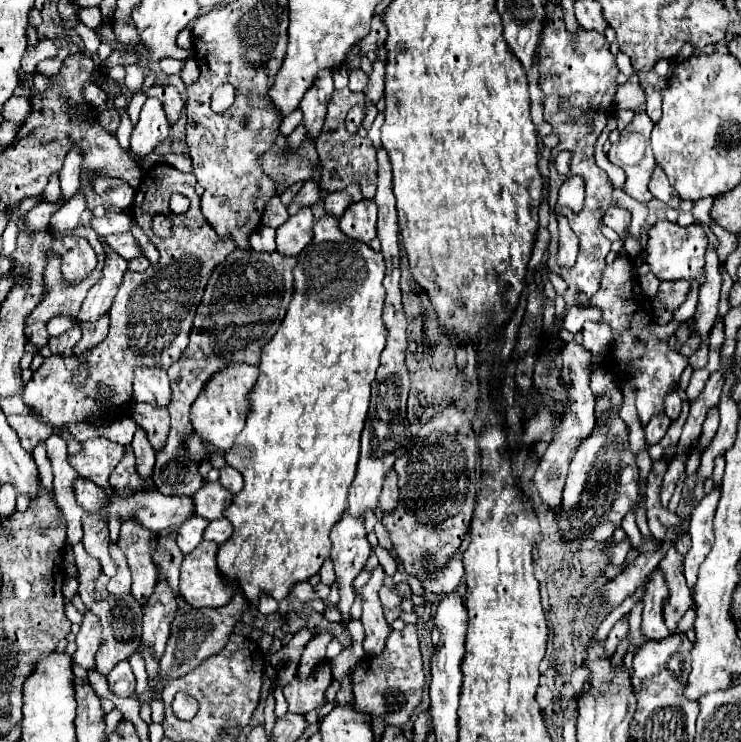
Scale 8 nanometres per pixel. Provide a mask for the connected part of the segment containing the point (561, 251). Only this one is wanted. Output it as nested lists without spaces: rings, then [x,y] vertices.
[[[558,214],[558,264],[564,268],[572,268],[579,252],[579,239],[568,226],[568,220]]]

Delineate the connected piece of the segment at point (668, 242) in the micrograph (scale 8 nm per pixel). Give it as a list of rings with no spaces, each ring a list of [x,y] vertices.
[[[660,220],[654,224],[654,228],[650,230],[650,238],[648,238],[648,258],[646,262],[652,268],[652,274],[658,280],[698,280],[700,284],[704,284],[706,276],[704,276],[704,254],[706,254],[706,234],[698,224],[692,224],[688,228],[682,228],[674,222],[668,220]]]

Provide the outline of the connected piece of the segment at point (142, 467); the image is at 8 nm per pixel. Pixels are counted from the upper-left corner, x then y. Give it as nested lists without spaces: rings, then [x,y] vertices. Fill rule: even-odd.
[[[142,428],[136,430],[134,440],[132,440],[134,456],[136,456],[136,470],[144,480],[150,480],[152,470],[154,470],[154,448],[150,448],[150,442],[146,440],[146,432]]]

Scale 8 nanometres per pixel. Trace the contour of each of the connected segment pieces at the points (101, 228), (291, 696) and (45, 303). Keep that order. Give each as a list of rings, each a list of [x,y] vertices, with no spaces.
[[[106,214],[106,216],[92,216],[90,226],[98,236],[108,236],[116,232],[128,232],[130,230],[130,218],[126,214]]]
[[[318,664],[308,678],[294,676],[284,686],[284,696],[288,700],[288,712],[306,714],[322,704],[326,704],[326,688],[332,682],[332,670],[328,664]]]
[[[50,254],[50,256],[48,256],[48,264],[46,264],[46,272],[44,272],[46,296],[44,296],[42,302],[34,308],[34,312],[26,318],[26,338],[30,338],[28,342],[32,342],[32,344],[38,346],[38,348],[46,346],[46,344],[48,344],[48,334],[46,334],[46,328],[44,328],[42,324],[46,324],[50,318],[62,316],[62,314],[76,316],[78,310],[80,310],[80,302],[86,298],[86,292],[98,282],[98,278],[100,278],[100,266],[96,266],[96,268],[92,270],[92,274],[90,274],[86,280],[82,280],[80,284],[68,284],[68,282],[64,282],[64,278],[62,278],[62,260],[60,260],[60,256]]]

